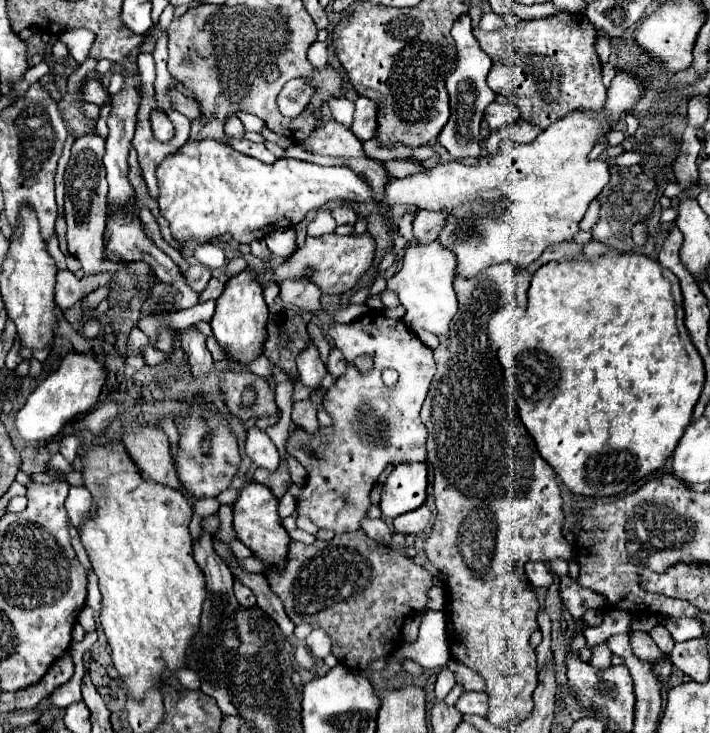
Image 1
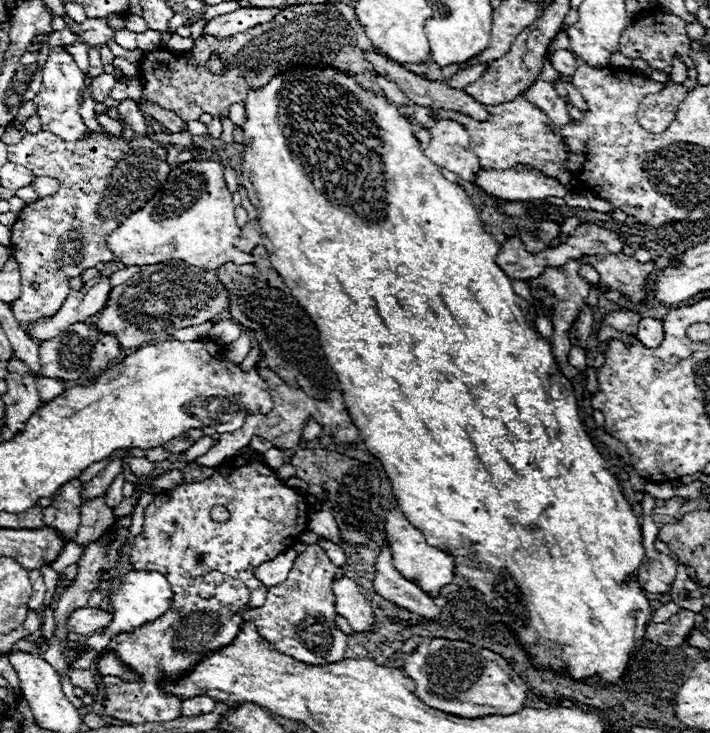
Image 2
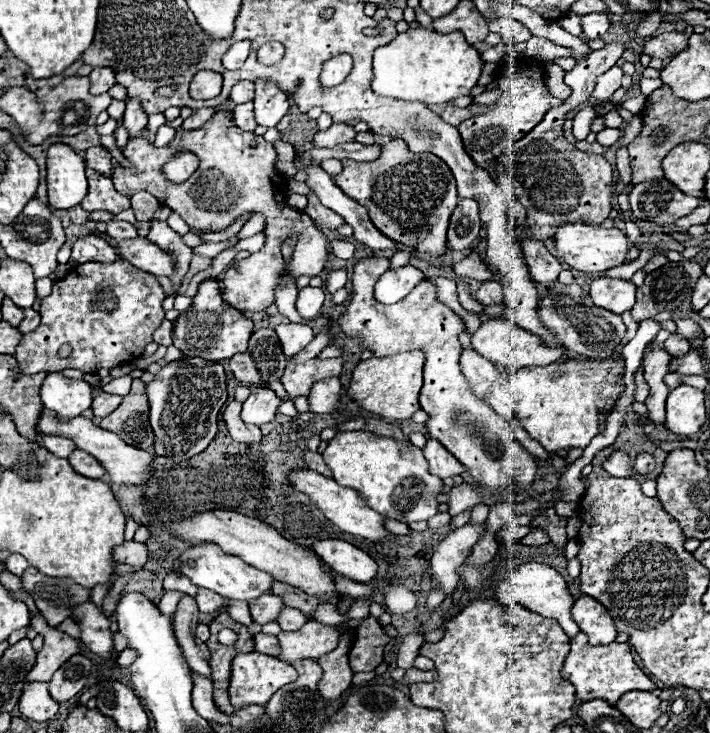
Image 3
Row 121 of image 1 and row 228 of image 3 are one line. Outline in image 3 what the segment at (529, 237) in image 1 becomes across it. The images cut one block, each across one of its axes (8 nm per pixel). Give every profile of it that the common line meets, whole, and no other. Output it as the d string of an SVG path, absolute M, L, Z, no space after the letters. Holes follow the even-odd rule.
M582 222L562 224L556 228L556 250L560 262L572 266L580 272L604 272L608 268L620 266L626 260L626 252L630 248L628 238L618 228L602 228L602 226L588 226Z

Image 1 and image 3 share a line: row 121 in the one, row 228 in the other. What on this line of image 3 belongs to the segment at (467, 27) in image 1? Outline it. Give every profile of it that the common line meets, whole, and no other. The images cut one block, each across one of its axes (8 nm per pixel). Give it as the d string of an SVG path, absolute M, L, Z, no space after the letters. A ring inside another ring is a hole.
M470 198L458 202L450 226L448 226L448 246L452 250L468 250L480 234L480 218L478 204Z

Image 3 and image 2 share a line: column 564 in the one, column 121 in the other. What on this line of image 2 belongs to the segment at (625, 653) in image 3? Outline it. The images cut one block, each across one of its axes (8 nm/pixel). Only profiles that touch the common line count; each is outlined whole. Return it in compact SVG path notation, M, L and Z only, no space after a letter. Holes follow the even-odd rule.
M104 648L98 658L94 660L96 662L96 674L98 676L118 676L126 682L134 682L134 680L140 680L140 674L132 668L128 668L118 656L116 652L108 652L108 648Z

